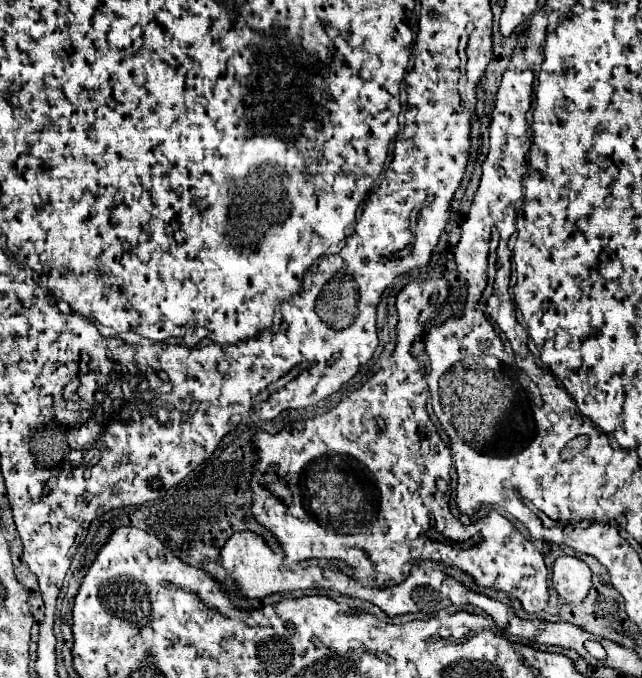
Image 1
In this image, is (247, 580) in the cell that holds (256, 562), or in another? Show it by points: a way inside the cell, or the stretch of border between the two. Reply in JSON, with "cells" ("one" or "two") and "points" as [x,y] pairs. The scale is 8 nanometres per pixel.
{"cells":"one","points":[[251,570]]}

